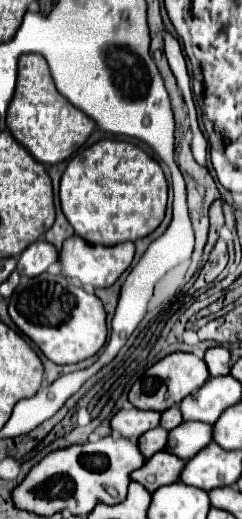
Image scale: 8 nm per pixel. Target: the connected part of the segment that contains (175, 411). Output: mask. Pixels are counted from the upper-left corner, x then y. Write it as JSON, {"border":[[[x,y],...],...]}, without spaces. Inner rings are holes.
{"border":[[[171,406],[171,408],[165,410],[163,416],[161,416],[161,426],[163,426],[165,430],[173,430],[173,428],[177,428],[181,422],[183,422],[183,416],[181,416],[179,406]]]}

